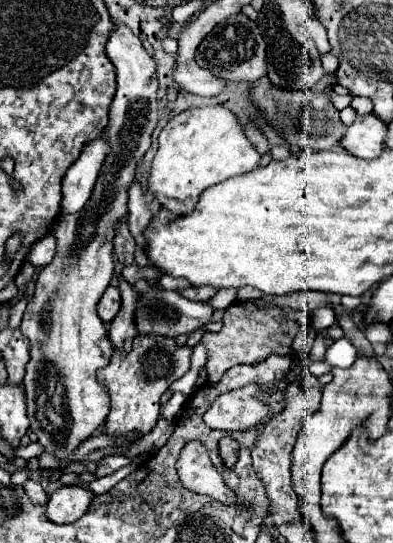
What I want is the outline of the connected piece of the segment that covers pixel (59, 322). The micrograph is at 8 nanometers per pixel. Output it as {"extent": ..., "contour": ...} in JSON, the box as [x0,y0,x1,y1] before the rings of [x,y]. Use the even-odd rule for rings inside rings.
{"extent":[21,23,157,461],"contour":[[[115,23],[109,39],[105,43],[105,53],[115,65],[117,71],[117,95],[109,111],[107,137],[111,137],[111,155],[103,163],[103,175],[95,183],[91,199],[75,215],[65,215],[55,223],[57,253],[53,261],[39,271],[33,299],[27,303],[21,331],[29,339],[30,359],[25,367],[25,397],[27,397],[27,415],[31,419],[31,431],[37,435],[39,443],[47,453],[55,455],[59,461],[67,459],[75,447],[79,447],[91,433],[105,423],[109,411],[107,387],[97,381],[97,369],[105,367],[111,361],[113,345],[107,335],[107,327],[97,317],[95,305],[103,291],[107,289],[113,275],[113,255],[111,255],[111,227],[127,215],[127,187],[135,179],[135,165],[145,155],[151,143],[151,133],[157,125],[157,73],[153,57],[143,49],[139,37],[125,27]]]}

